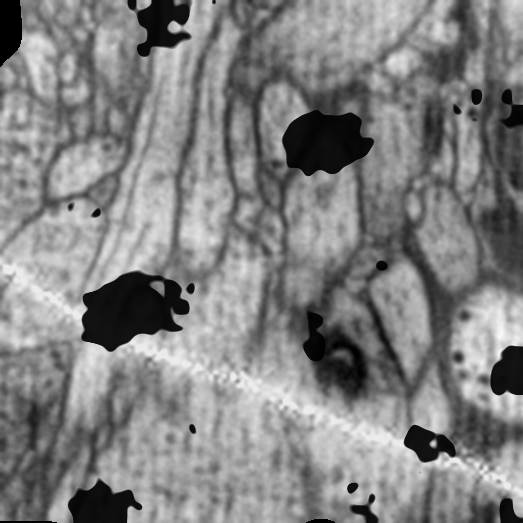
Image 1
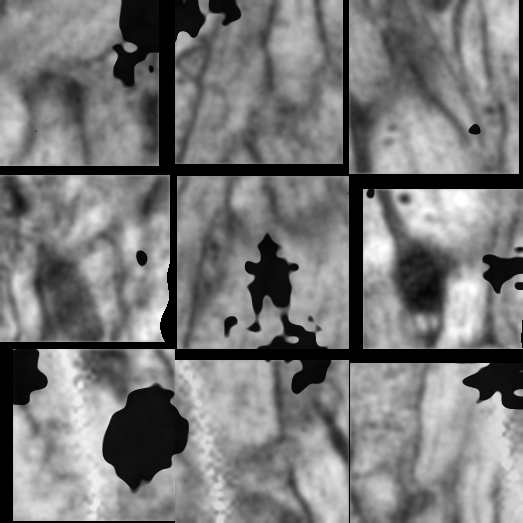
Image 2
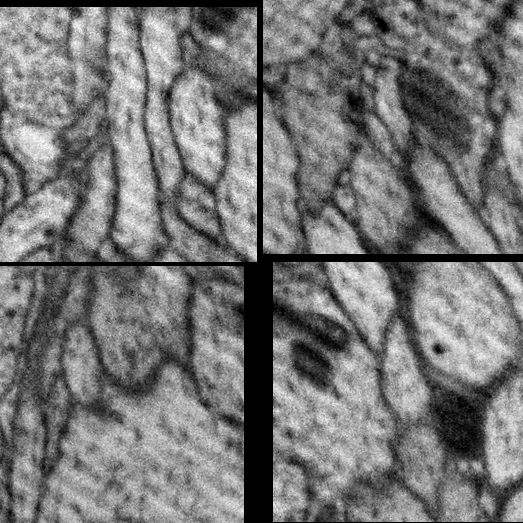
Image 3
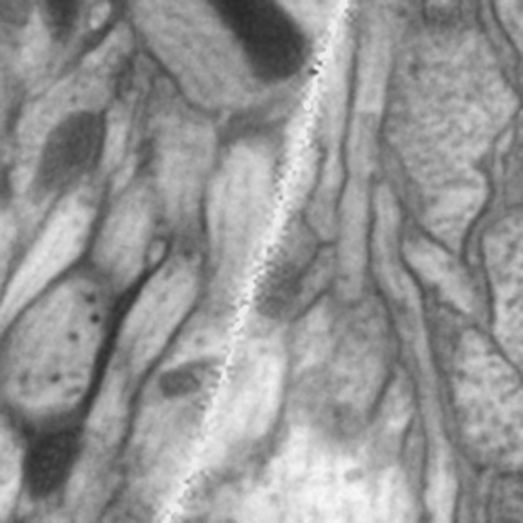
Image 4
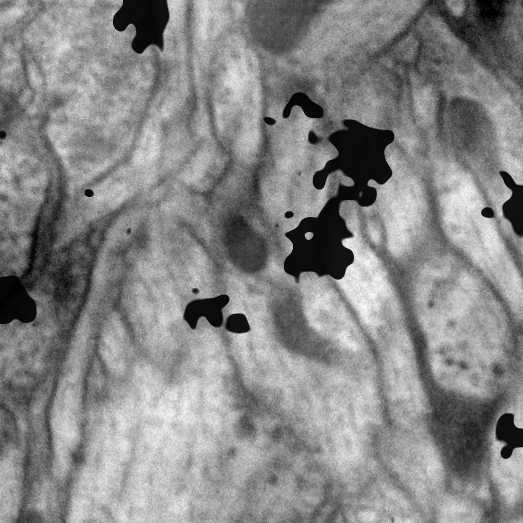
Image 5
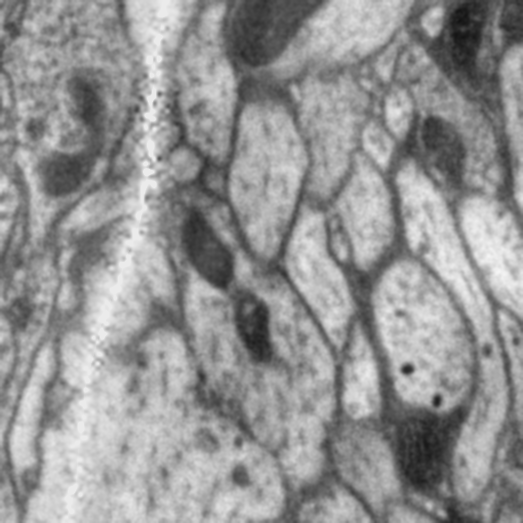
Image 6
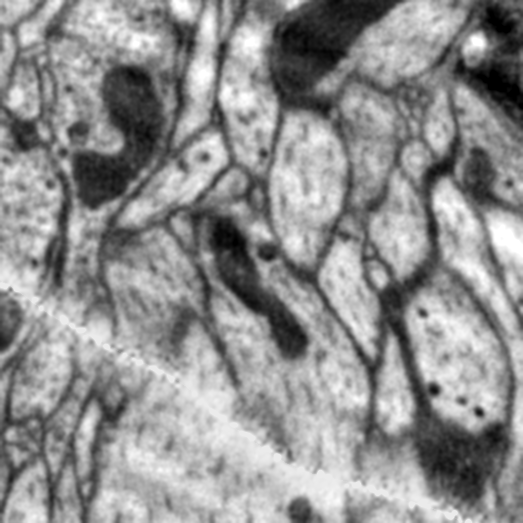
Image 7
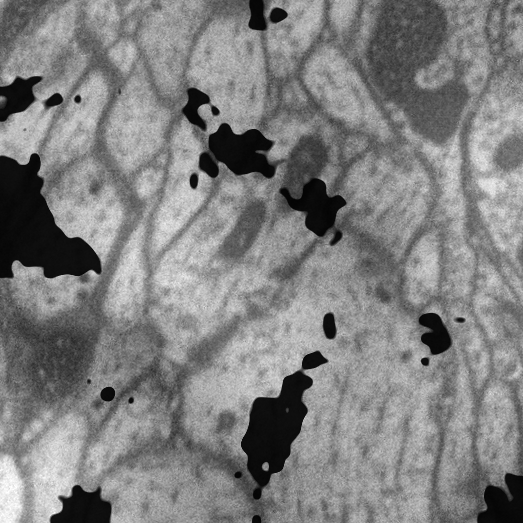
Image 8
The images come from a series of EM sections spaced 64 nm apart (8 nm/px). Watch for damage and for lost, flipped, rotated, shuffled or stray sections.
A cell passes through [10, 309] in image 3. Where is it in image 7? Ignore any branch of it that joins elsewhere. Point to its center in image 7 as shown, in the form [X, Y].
[40, 379]

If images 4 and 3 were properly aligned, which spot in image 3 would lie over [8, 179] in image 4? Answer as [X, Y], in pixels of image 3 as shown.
[492, 129]

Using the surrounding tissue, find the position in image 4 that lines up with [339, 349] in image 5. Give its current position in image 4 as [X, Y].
[183, 372]

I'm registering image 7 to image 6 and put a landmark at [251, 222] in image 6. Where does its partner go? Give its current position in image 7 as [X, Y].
[290, 250]

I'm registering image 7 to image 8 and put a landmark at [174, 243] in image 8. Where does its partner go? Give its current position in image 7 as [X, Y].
[346, 330]

